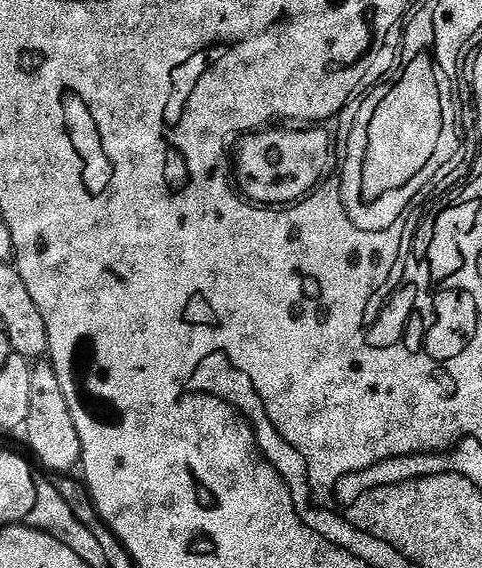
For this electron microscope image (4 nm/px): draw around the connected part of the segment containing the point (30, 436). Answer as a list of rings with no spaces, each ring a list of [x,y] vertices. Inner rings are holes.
[[[39,359],[31,366],[29,375],[31,398],[29,399],[29,419],[25,426],[27,441],[35,452],[34,460],[44,465],[55,475],[63,475],[80,464],[83,452],[81,439],[77,435],[77,427],[73,427],[73,415],[69,415],[69,403],[65,403],[65,391],[61,391],[61,383],[57,380],[57,371],[50,360]]]

